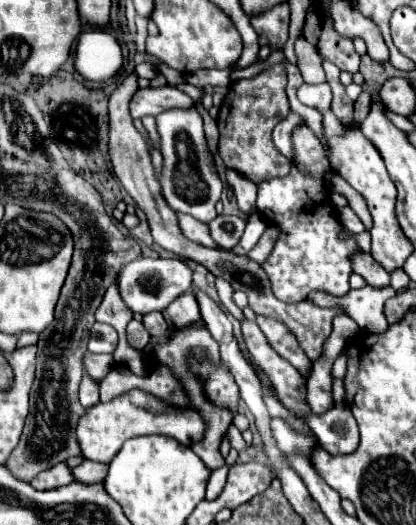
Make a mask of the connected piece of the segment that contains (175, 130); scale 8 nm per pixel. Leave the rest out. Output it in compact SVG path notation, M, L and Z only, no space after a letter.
M196 107L168 109L156 117L158 133L162 137L164 173L160 177L162 193L168 205L178 213L188 213L202 223L210 223L216 217L216 203L222 195L222 181L214 167L214 157L206 147L202 115Z

